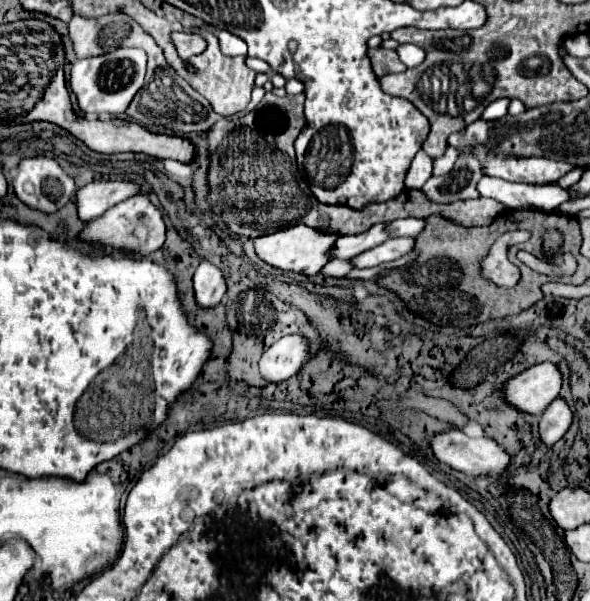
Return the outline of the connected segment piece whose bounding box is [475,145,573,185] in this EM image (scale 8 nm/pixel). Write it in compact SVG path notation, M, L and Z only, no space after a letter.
M485 147L475 149L477 159L483 161L485 175L499 177L505 181L521 181L521 183L539 183L549 185L557 183L561 175L565 175L573 165L567 165L563 161L551 161L551 159L503 159L497 155L487 155Z

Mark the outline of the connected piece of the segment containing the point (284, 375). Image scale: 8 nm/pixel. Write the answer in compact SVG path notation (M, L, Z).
M299 335L283 337L271 345L259 361L259 373L269 383L289 379L307 361L307 343Z

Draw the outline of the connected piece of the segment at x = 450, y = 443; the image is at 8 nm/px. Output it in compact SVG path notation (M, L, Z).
M447 429L429 435L435 457L465 475L501 475L509 455L489 437L469 437L461 429Z

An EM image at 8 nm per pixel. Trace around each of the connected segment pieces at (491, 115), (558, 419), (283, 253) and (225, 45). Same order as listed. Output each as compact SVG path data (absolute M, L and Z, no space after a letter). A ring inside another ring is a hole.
M499 99L499 101L493 101L481 115L481 119L485 121L495 121L497 117L505 117L507 115L507 105L509 105L509 99Z
M555 399L539 417L539 433L545 445L557 443L571 425L571 409L563 399Z
M295 225L295 227L275 231L271 235L257 237L253 241L253 247L255 247L257 257L271 267L277 267L281 271L301 273L301 275L315 275L329 261L327 251L333 247L337 237L339 235L325 235L317 229L309 229L307 225Z
M219 31L217 37L221 43L221 51L225 55L247 55L247 43L241 37L237 37L229 31Z

